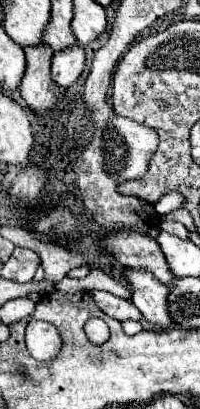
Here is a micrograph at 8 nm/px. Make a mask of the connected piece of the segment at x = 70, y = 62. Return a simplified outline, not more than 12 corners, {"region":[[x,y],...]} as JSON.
{"region":[[79,44],[55,52],[53,82],[71,86],[81,76],[85,54]]}

